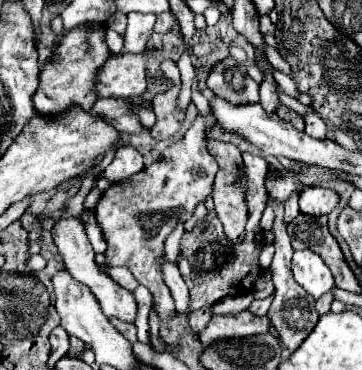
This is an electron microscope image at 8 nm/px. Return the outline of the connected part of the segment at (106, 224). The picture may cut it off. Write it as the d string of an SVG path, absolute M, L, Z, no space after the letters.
M198 114L196 122L190 126L182 140L172 142L154 164L150 164L130 180L112 184L96 206L96 220L107 243L104 253L106 264L128 268L142 286L150 288L150 292L156 296L154 306L156 312L162 314L158 316L162 322L168 322L176 316L174 298L170 296L170 288L166 288L166 282L162 280L160 268L164 256L164 240L180 222L186 222L194 216L194 210L200 202L206 202L206 198L212 196L218 164L206 150L204 140L206 130L212 124L216 124L214 114Z

